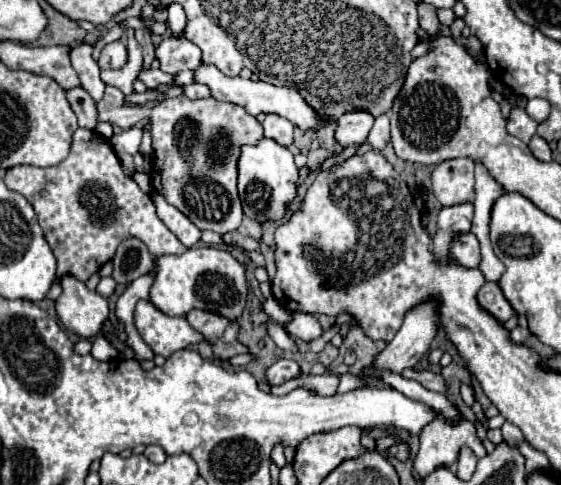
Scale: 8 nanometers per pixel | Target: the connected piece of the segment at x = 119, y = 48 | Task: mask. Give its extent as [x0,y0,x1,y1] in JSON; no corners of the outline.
[98,38,128,70]

